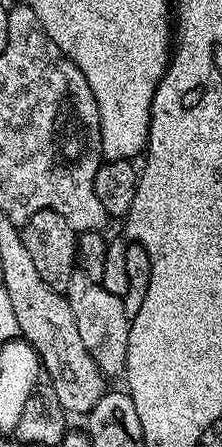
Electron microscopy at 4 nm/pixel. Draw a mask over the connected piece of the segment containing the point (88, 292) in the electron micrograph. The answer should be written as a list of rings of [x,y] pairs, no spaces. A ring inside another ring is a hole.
[[[75,272],[71,276],[71,280],[63,293],[65,299],[71,304],[71,313],[75,316],[75,325],[79,327],[79,336],[83,339],[83,346],[87,348],[87,352],[91,352],[91,358],[95,360],[95,364],[106,379],[120,379],[125,373],[125,365],[127,364],[127,340],[129,339],[129,323],[131,321],[125,311],[122,295],[112,294],[101,286],[100,282],[91,280],[80,272]]]

